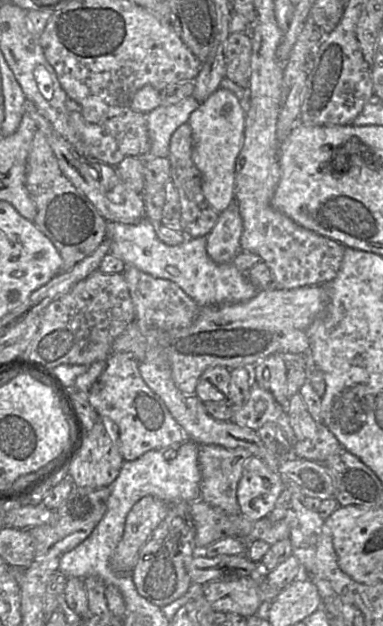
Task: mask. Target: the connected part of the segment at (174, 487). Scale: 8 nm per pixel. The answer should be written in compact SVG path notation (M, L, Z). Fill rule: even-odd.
M186 439L165 452L150 450L134 461L124 461L117 478L109 486L107 510L91 535L69 552L59 557L58 571L67 577L97 576L106 585L120 579L109 566L109 559L121 540L126 517L134 504L145 496L156 497L167 504L200 500L201 472L198 465L199 444Z

